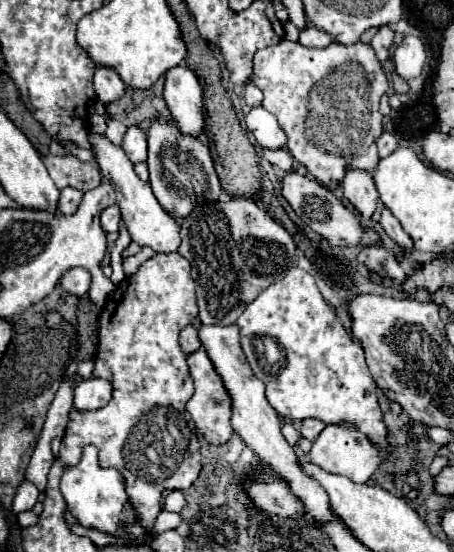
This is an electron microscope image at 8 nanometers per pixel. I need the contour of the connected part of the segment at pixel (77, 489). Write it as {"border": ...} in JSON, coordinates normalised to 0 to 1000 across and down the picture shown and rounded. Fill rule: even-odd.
{"border":[[[198,806],[185,810],[181,832],[167,846],[145,850],[132,871],[132,889],[145,904],[150,926],[163,929],[185,955],[207,955],[229,966],[269,969],[273,947],[295,947],[295,922],[286,922],[278,886],[269,879],[269,861],[256,850],[225,850],[216,842],[216,817]]]}

